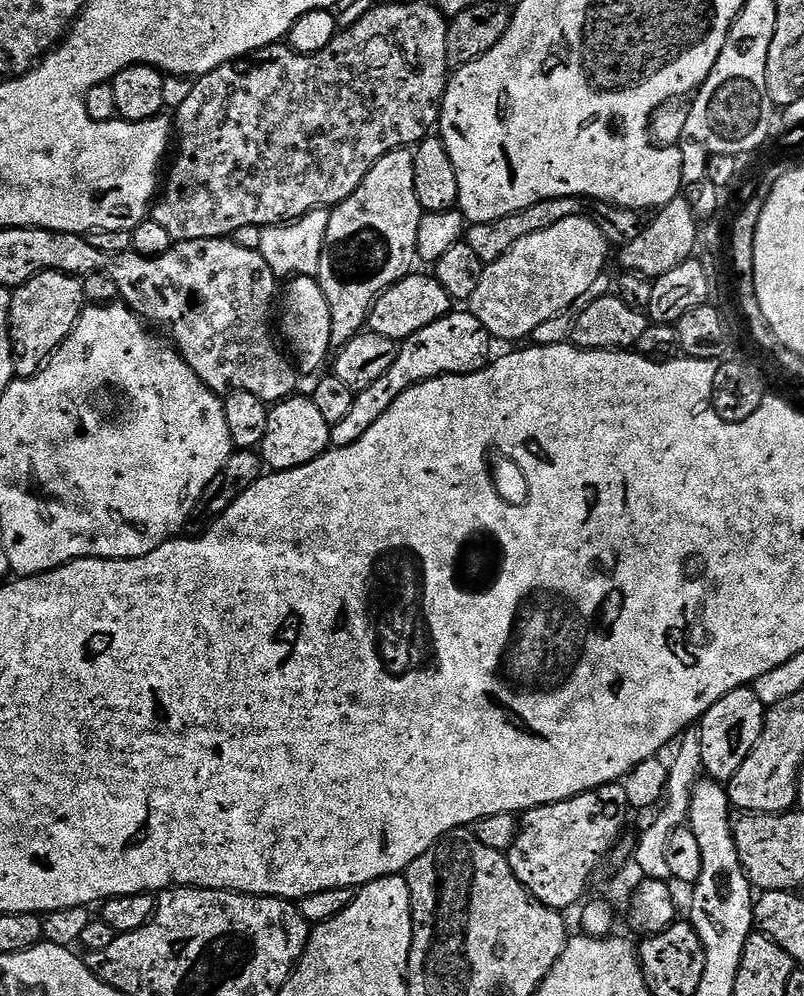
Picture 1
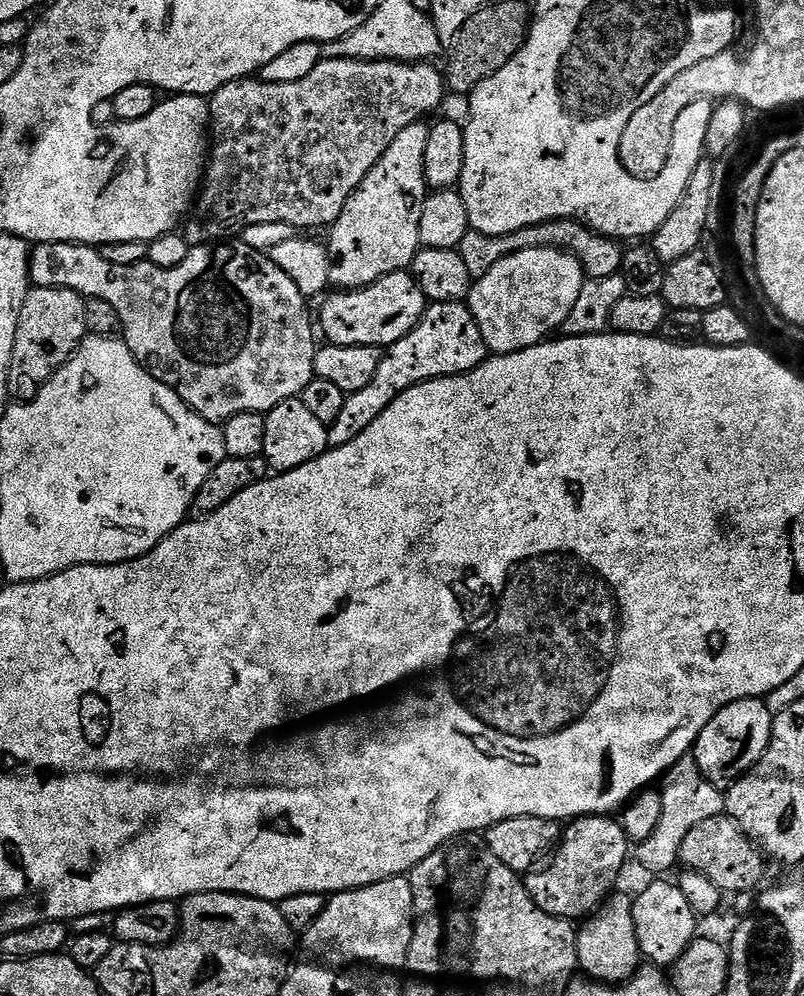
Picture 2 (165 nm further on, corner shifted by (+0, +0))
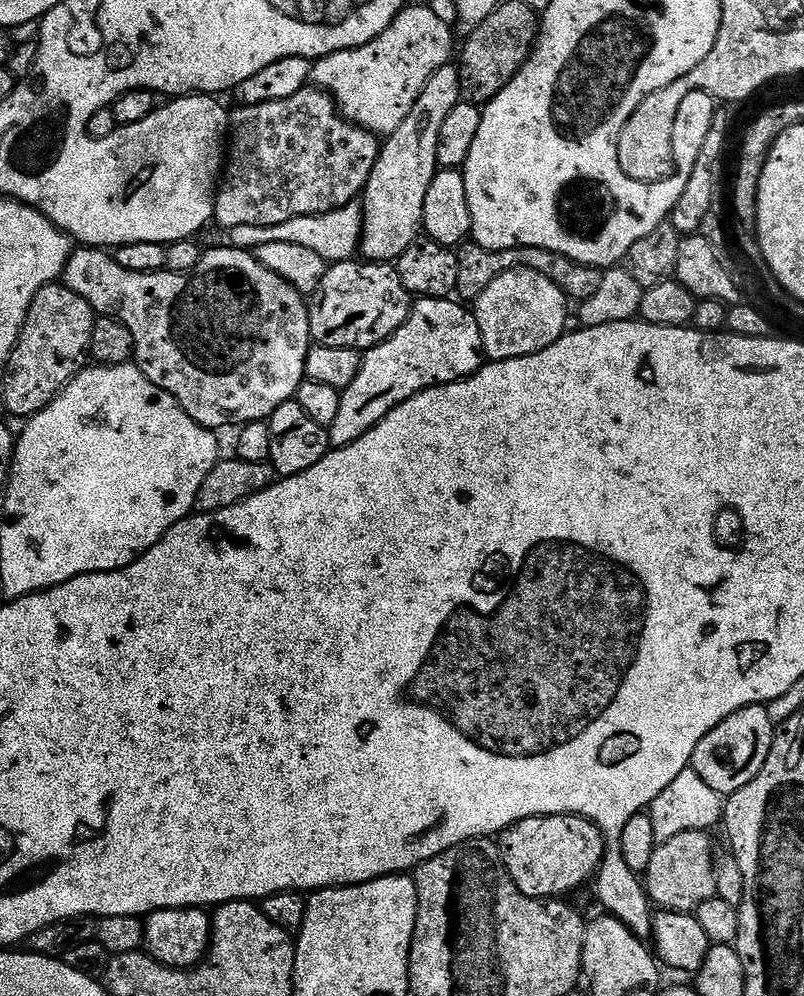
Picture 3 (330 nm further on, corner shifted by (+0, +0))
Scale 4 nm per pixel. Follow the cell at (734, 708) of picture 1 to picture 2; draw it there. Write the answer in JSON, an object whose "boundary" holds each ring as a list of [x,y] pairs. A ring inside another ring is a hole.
{"boundary":[[[763,699],[739,700],[719,708],[706,722],[706,726],[698,734],[696,743],[692,745],[691,756],[698,762],[698,770],[711,784],[721,790],[727,790],[739,776],[746,775],[766,754],[768,743],[772,737],[773,712],[769,710]]]}

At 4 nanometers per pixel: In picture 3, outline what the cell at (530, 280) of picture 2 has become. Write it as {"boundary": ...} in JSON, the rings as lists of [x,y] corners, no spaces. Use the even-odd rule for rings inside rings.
{"boundary":[[[536,270],[503,272],[474,301],[484,355],[489,361],[522,358],[546,350],[565,335],[570,301],[561,288]]]}

